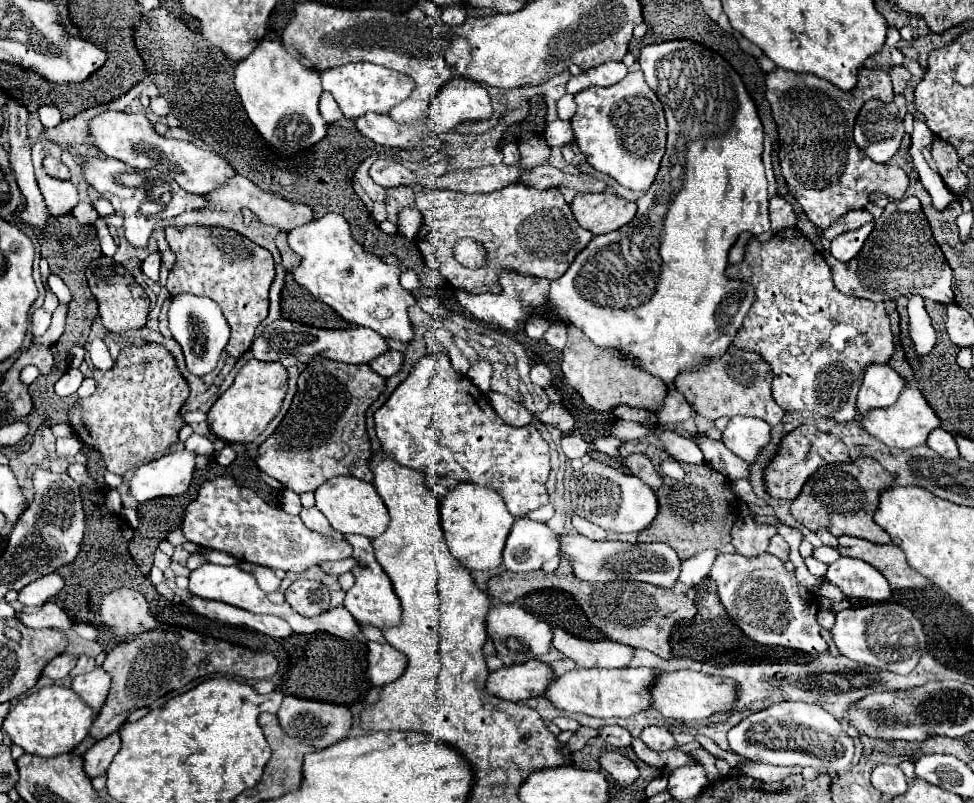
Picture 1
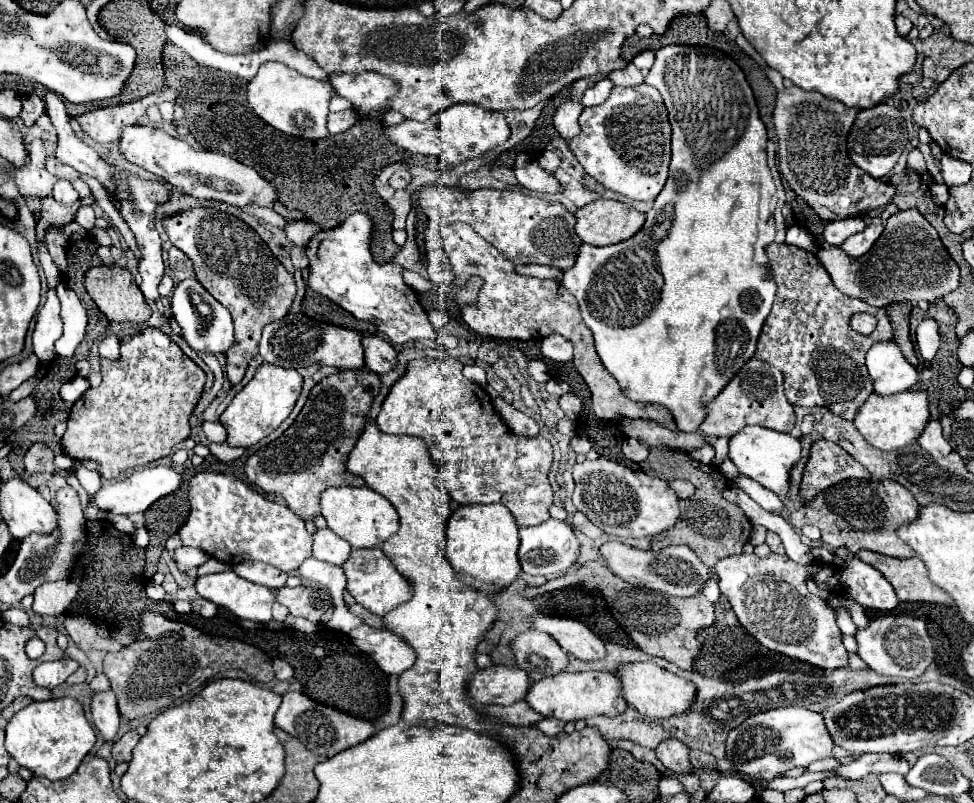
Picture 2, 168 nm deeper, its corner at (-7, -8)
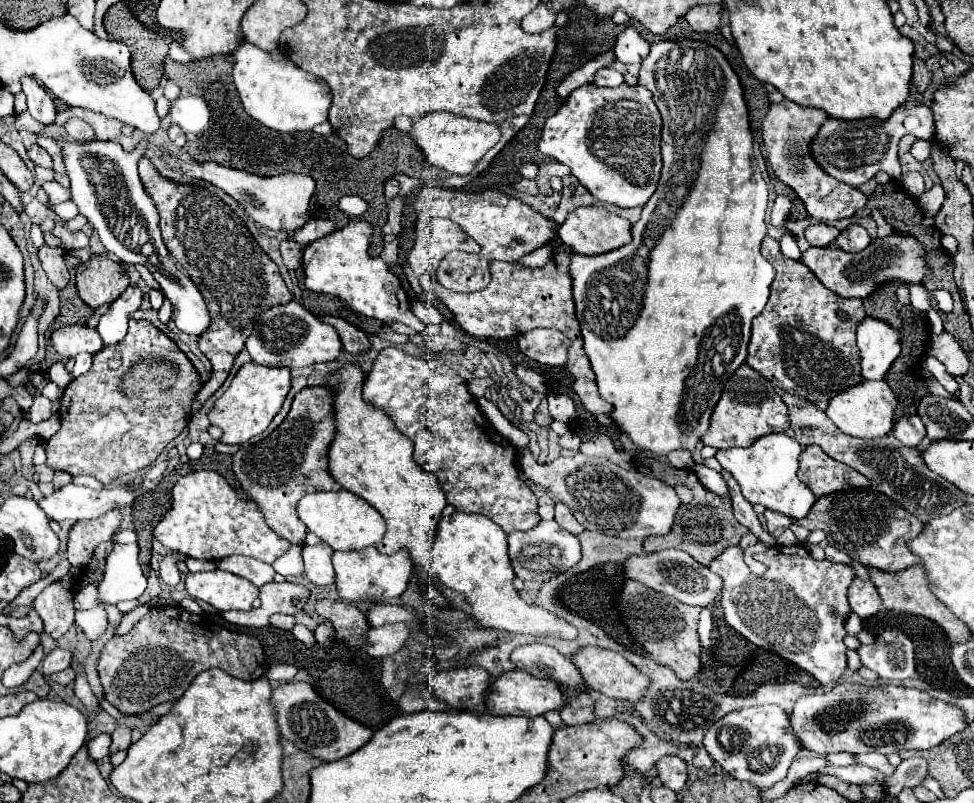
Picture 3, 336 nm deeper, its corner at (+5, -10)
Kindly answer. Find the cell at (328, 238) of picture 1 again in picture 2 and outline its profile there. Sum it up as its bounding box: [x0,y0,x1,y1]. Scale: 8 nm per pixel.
[306,212,436,346]

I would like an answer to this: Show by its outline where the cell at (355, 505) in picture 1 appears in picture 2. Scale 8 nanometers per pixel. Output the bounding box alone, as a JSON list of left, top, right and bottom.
[320,486,398,548]

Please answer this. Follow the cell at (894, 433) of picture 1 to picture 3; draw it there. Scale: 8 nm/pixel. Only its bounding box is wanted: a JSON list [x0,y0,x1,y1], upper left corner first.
[826,380,898,438]

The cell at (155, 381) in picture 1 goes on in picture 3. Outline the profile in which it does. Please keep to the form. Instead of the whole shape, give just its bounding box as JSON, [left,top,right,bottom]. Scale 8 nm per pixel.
[46,320,202,484]

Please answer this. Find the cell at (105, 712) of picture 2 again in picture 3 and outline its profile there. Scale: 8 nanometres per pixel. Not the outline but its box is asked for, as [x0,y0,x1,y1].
[88,734,110,762]

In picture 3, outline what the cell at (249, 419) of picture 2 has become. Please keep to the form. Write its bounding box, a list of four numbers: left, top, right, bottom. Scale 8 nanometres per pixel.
[208,362,290,444]

